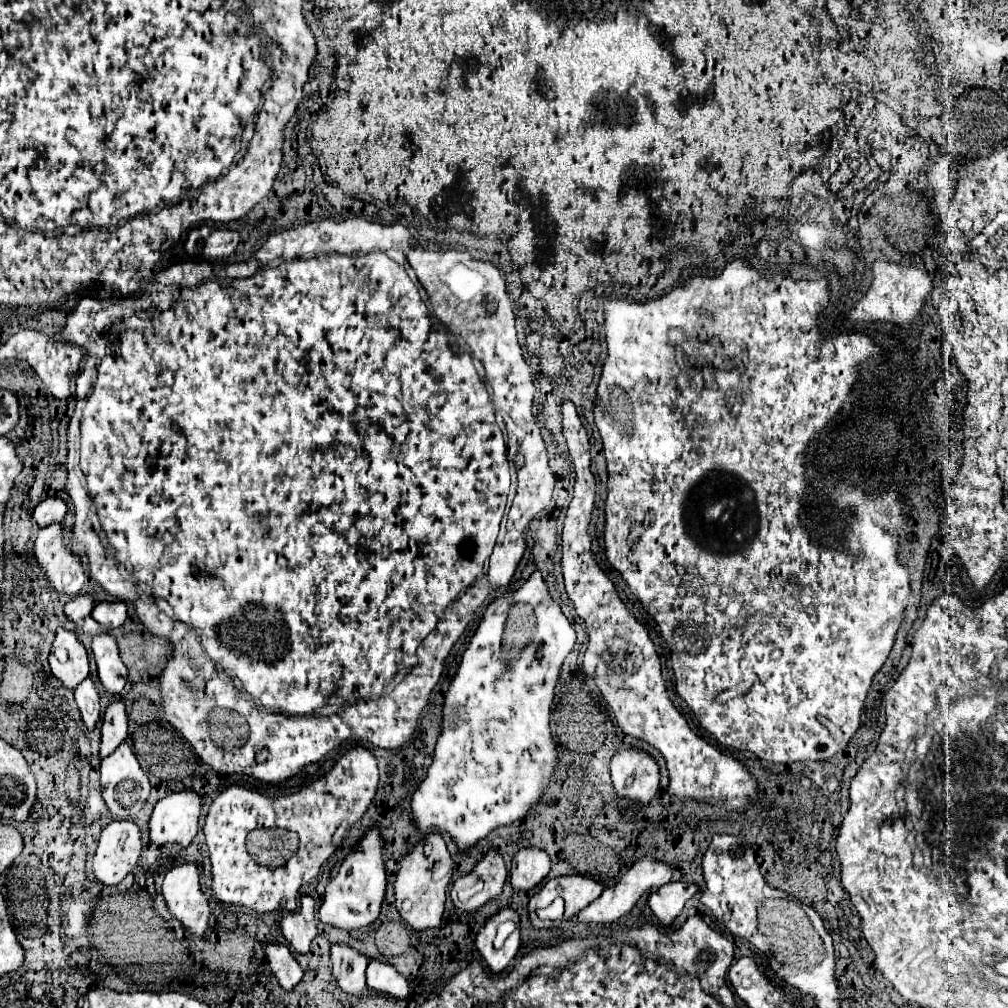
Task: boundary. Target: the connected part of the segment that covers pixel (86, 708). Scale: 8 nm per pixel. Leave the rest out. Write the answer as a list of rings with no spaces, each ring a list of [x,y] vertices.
[[[87,677],[75,687],[75,699],[77,699],[77,705],[81,709],[87,729],[95,729],[95,723],[101,717],[101,705],[99,705],[99,691],[91,677]]]

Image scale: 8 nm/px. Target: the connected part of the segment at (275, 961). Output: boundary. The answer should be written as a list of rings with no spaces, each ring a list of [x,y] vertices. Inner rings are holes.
[[[269,943],[269,945],[265,945],[265,955],[269,959],[271,971],[275,973],[275,977],[279,979],[279,985],[283,989],[291,991],[303,979],[303,971],[287,945]]]

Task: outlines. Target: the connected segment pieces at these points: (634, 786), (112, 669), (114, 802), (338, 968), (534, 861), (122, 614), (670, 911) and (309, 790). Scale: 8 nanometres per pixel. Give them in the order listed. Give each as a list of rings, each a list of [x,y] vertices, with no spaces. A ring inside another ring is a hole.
[[[623,747],[611,759],[611,779],[617,795],[649,803],[659,791],[659,765],[647,751]]]
[[[101,631],[93,637],[93,655],[99,669],[99,679],[109,693],[119,693],[127,683],[127,667],[119,657],[119,647],[113,635]]]
[[[123,741],[107,759],[103,759],[103,763],[101,763],[101,789],[103,789],[103,799],[115,817],[133,819],[139,813],[139,809],[143,807],[143,803],[147,801],[149,791],[151,791],[151,781],[127,741]]]
[[[335,943],[331,945],[331,963],[333,963],[333,977],[337,985],[349,993],[361,997],[367,991],[365,983],[365,969],[369,959],[349,945]]]
[[[527,847],[515,853],[509,879],[513,889],[529,891],[549,875],[549,869],[551,869],[549,855],[537,847]]]
[[[101,601],[93,609],[93,619],[103,625],[105,629],[115,629],[121,627],[127,619],[127,605],[123,601]]]
[[[671,881],[663,887],[659,887],[655,893],[649,897],[649,907],[655,913],[655,917],[663,923],[669,925],[685,907],[685,903],[699,891],[695,883],[685,883],[685,881]]]
[[[355,745],[333,765],[329,773],[325,773],[321,779],[313,781],[311,785],[287,797],[271,799],[239,785],[227,787],[211,803],[203,827],[211,865],[213,865],[211,869],[213,891],[217,899],[221,903],[245,905],[247,909],[253,909],[257,913],[269,913],[279,907],[281,911],[295,911],[299,887],[309,879],[313,879],[319,873],[321,865],[335,853],[337,845],[333,843],[333,835],[339,829],[339,825],[347,821],[351,827],[363,817],[363,813],[367,811],[367,807],[375,797],[377,781],[379,781],[379,771],[375,757],[365,747]]]

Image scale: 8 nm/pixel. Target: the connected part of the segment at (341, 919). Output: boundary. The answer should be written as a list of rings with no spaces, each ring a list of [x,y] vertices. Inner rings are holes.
[[[373,825],[359,839],[359,845],[355,845],[353,851],[345,857],[345,861],[339,867],[339,873],[329,881],[323,895],[323,905],[319,909],[319,919],[323,923],[351,931],[371,925],[379,917],[387,885],[383,851],[385,851],[385,839],[381,837],[379,825]]]

